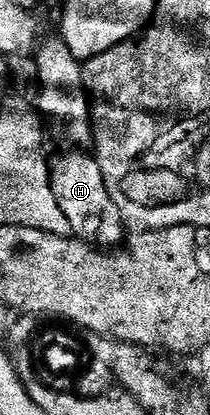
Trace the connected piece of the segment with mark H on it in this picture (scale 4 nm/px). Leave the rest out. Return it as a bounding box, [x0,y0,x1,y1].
[51,150,125,250]

